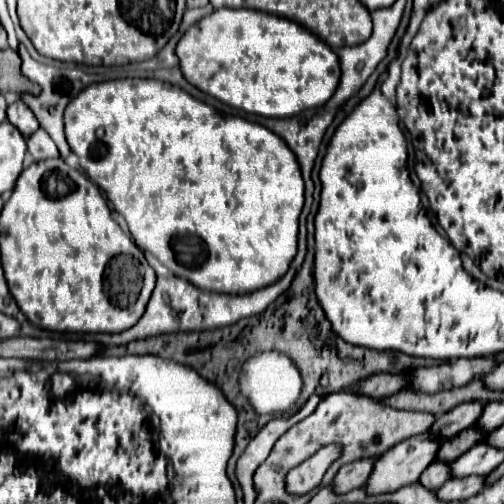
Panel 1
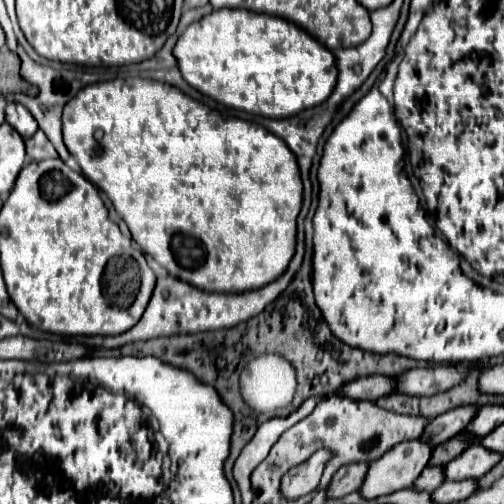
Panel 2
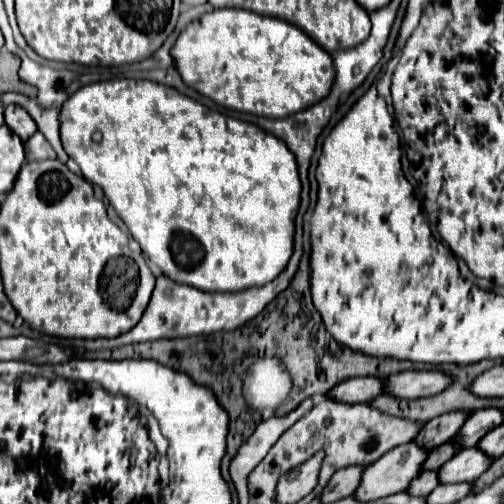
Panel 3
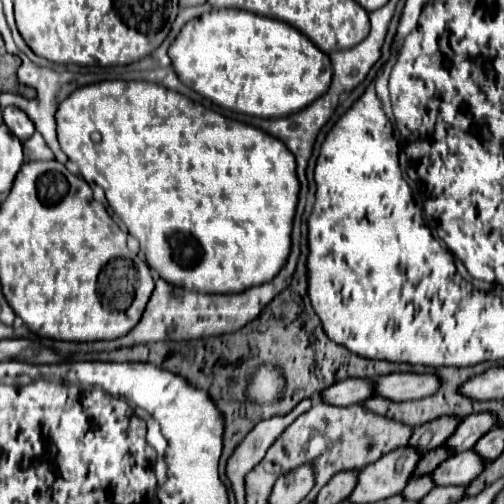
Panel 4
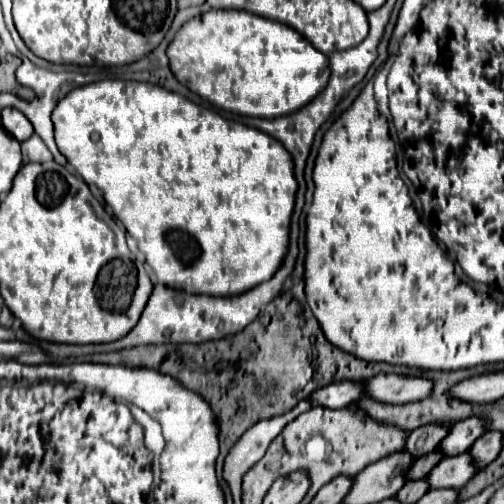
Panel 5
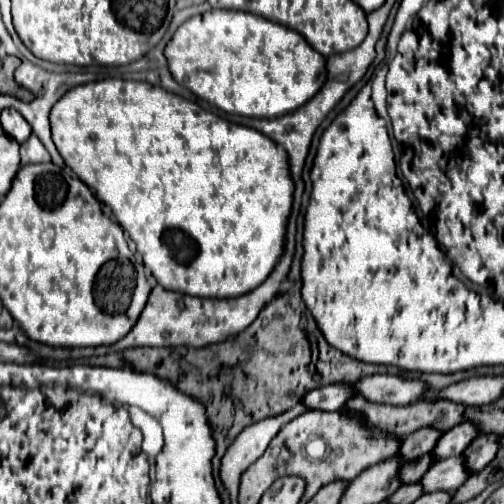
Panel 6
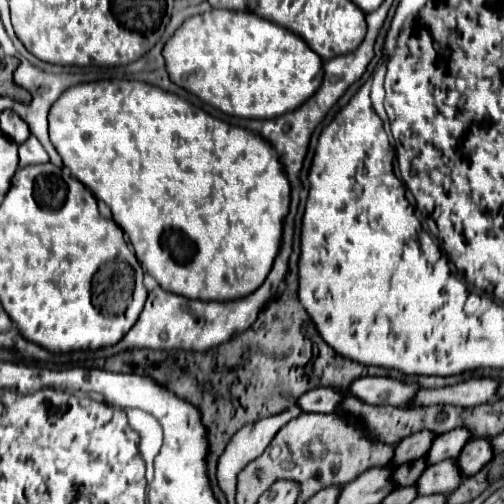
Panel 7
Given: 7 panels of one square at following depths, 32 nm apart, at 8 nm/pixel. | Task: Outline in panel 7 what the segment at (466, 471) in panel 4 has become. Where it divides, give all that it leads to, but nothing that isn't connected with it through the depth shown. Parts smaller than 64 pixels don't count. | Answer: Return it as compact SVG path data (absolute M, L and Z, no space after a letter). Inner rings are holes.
M444 460L440 464L432 464L424 470L424 474L420 476L420 480L416 482L418 488L418 496L426 496L426 494L450 494L454 492L460 482L464 480L464 474L460 472L458 460Z

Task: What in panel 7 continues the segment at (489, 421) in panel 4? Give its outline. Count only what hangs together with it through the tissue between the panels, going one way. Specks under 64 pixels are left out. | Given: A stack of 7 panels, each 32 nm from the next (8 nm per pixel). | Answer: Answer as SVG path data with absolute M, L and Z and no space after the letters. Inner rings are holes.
M454 428L452 432L436 436L430 452L428 452L428 464L436 464L448 458L458 458L464 444L468 444L472 438L472 432L466 428Z

